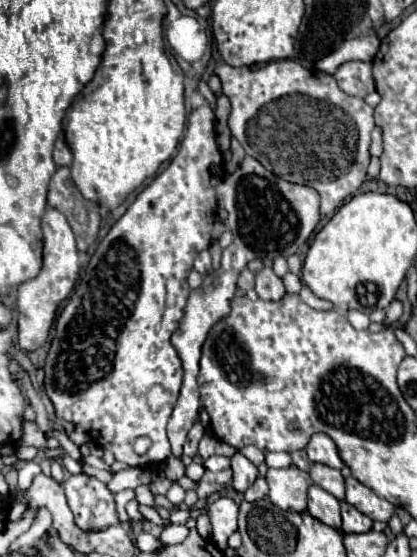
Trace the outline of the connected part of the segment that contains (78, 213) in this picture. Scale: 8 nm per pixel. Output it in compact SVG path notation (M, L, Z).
M62 166L52 176L48 190L48 204L68 218L68 224L76 234L78 250L86 252L88 246L92 246L98 236L100 214L98 204L86 200L74 186L70 178L70 168Z

